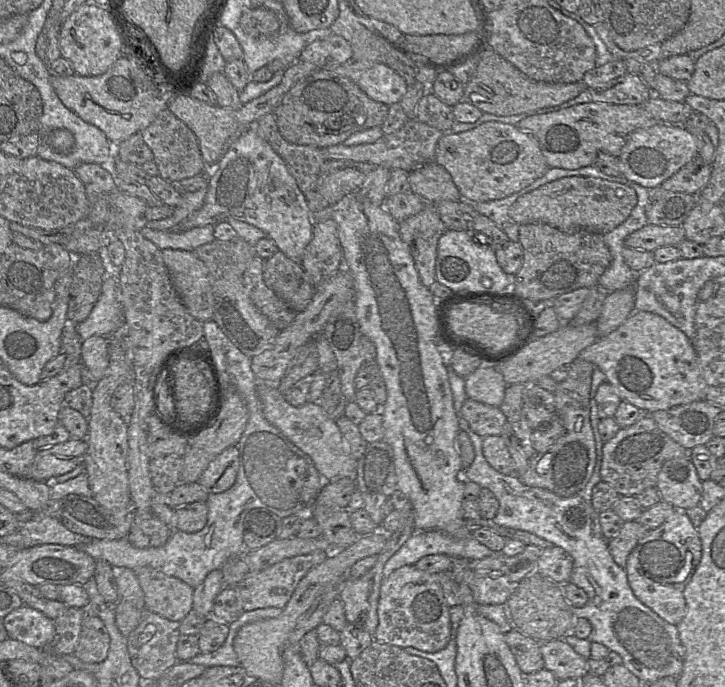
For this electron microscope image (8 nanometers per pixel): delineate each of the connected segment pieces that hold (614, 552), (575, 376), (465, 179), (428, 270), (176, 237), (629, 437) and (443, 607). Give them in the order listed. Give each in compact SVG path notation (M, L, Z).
M626 521L616 537L608 540L608 549L614 561L625 569L628 556L648 530L638 521Z
M575 359L570 364L568 377L558 383L554 392L557 415L564 427L563 434L546 451L529 459L527 470L519 480L527 486L546 489L560 497L571 497L590 480L596 464L596 442L590 419L590 392L595 366Z
M489 121L457 134L444 133L435 160L451 175L462 199L470 203L503 199L543 176L549 166L538 140L517 125Z
M433 204L400 221L400 237L408 245L420 281L427 288L436 282L438 242L446 230Z
M212 225L196 227L185 232L159 231L145 226L140 232L161 251L165 249L194 251L215 240Z
M645 414L638 422L621 428L612 439L604 443L601 481L610 484L620 496L636 496L656 486L658 474L667 461L690 457L690 451L664 433L654 419Z
M405 565L383 579L377 607L378 626L374 640L400 648L413 647L424 652L437 652L450 640L450 614L437 573Z

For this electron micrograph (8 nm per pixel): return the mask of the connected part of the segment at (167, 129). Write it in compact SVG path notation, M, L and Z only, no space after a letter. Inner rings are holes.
M168 108L163 110L140 134L153 153L153 162L157 165L162 179L171 183L205 174L207 166L202 159L195 134Z

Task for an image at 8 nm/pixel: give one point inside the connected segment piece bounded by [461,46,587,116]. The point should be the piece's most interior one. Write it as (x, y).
(497, 87)

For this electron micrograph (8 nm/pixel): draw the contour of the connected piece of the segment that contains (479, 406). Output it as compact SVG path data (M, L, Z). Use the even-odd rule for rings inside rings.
M470 398L464 402L460 418L466 420L473 432L487 437L501 435L507 418L500 407L477 402Z

